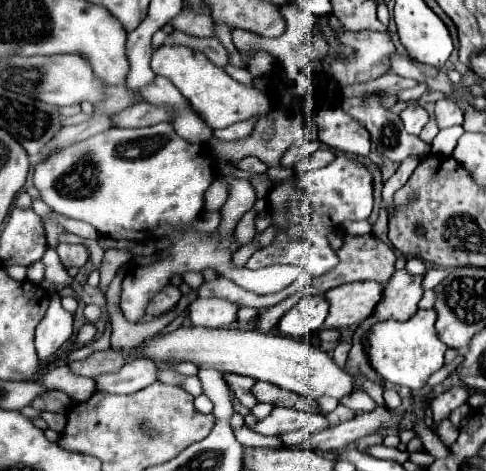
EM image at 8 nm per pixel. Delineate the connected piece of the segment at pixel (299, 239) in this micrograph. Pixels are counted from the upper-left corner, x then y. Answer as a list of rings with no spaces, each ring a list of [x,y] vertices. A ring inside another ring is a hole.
[[[338,153],[338,157],[322,167],[308,171],[298,177],[290,177],[286,181],[280,181],[278,185],[272,187],[268,195],[268,213],[272,219],[272,225],[278,229],[274,241],[268,247],[258,249],[250,257],[250,269],[260,269],[268,265],[278,265],[278,263],[290,263],[296,267],[304,269],[304,275],[296,279],[290,287],[286,287],[280,293],[274,295],[256,295],[250,293],[242,287],[238,287],[234,281],[226,277],[218,277],[214,281],[202,283],[200,287],[200,297],[226,297],[240,307],[254,307],[254,309],[266,309],[272,307],[286,297],[302,291],[310,279],[320,277],[328,271],[332,271],[338,265],[338,257],[334,249],[328,243],[328,233],[342,225],[344,221],[364,221],[370,217],[374,205],[372,197],[372,171],[362,157],[354,157],[348,153]]]

